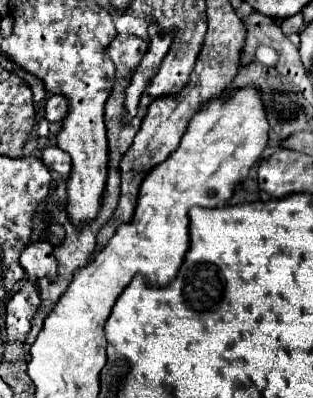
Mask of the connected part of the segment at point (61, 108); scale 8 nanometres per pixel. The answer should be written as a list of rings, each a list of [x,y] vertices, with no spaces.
[[[51,95],[45,101],[45,119],[49,121],[63,121],[69,111],[69,101],[61,95]]]

